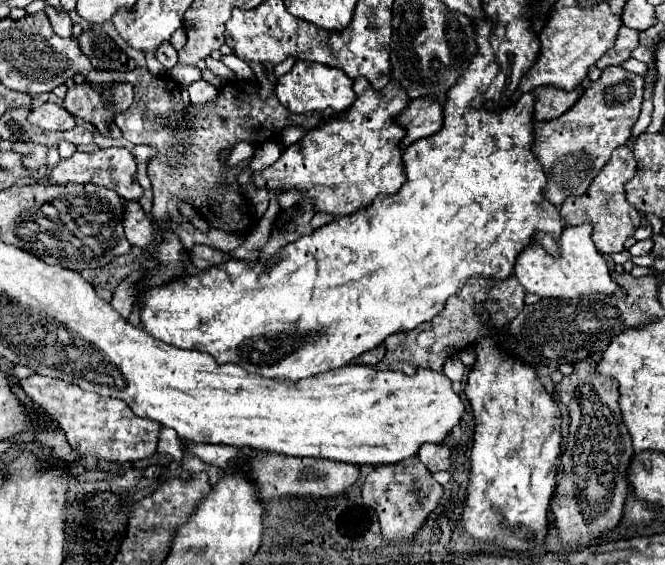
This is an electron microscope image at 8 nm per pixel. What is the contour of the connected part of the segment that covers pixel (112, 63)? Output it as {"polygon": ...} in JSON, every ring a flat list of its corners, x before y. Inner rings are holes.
{"polygon":[[84,30,78,38,78,44,82,52,90,58,94,68,98,70,116,70,116,72,128,72,134,70,134,60,128,58,104,32,96,30]]}

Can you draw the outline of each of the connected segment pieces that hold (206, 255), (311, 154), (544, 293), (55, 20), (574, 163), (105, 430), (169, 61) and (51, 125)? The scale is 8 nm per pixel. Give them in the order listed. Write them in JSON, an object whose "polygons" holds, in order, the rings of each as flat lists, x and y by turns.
{"polygons":[[[196,244,186,252,188,252,188,256,192,258,192,264,198,270,204,270,204,268,210,268,210,266,216,266,216,264,222,264,222,262,228,260,228,254,224,254,224,252,216,250,216,248,204,246,204,244]],[[364,77,354,80,353,90,357,96,348,116,306,132,302,140,282,152,278,162,266,170,254,172,252,184,270,192,300,190,304,200,314,200,316,212,332,216,356,214,370,206,378,194,398,192,406,180,398,144,406,132,394,122,394,116,404,110,408,96,396,82,374,90]],[[580,224,580,226,566,226,562,236,560,236,560,258,552,258,550,254,544,252,544,248,540,248,540,244,532,244,528,246,516,260,516,268,514,268,514,276,518,278,518,282,526,288,526,292,530,294,538,294,540,298,578,298,578,296,594,296,594,294,602,294,602,296,612,296,618,290,618,284,612,280,610,270,606,260,602,258,602,254,596,250,592,238,592,224]],[[46,2,46,14,48,14,50,24,52,24,52,28,54,28,54,32,58,36,62,36,62,38,70,38,72,36,72,20,70,20,68,12,58,12]],[[608,66,602,76,582,92,576,104,560,118,534,124,532,152,542,164,548,178,544,198,560,206,564,198,584,194,602,166,608,162,614,148,628,142,630,128,638,120,644,94,644,78,626,72,618,66]],[[30,376,20,380,22,390,38,402,44,412,58,422,64,430,70,446,82,454,92,456,100,462,114,464,134,464,140,460,150,460,158,448,158,434,162,426,154,420,134,416,132,408,118,398,102,398,96,392,86,392,74,382,56,380,48,376]],[[166,42,166,44,162,44,162,46,158,48,156,58,164,64,166,70,172,70,172,68,176,66,176,62,178,62,178,60,176,60,176,58,178,58,178,56,176,56,176,50,174,50,174,46,172,46,170,42]],[[42,104,40,108,34,108,28,120,42,130,70,130,76,126,74,116,58,104]]]}

